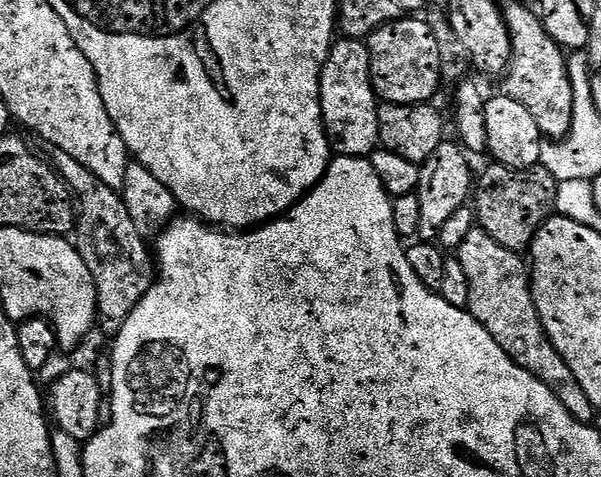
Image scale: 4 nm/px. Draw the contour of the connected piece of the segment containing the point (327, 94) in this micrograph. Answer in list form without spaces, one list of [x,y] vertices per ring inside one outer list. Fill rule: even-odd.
[[[340,37],[332,44],[320,78],[320,104],[324,128],[340,155],[371,156],[380,143],[380,103],[372,87],[372,70],[367,42]]]

